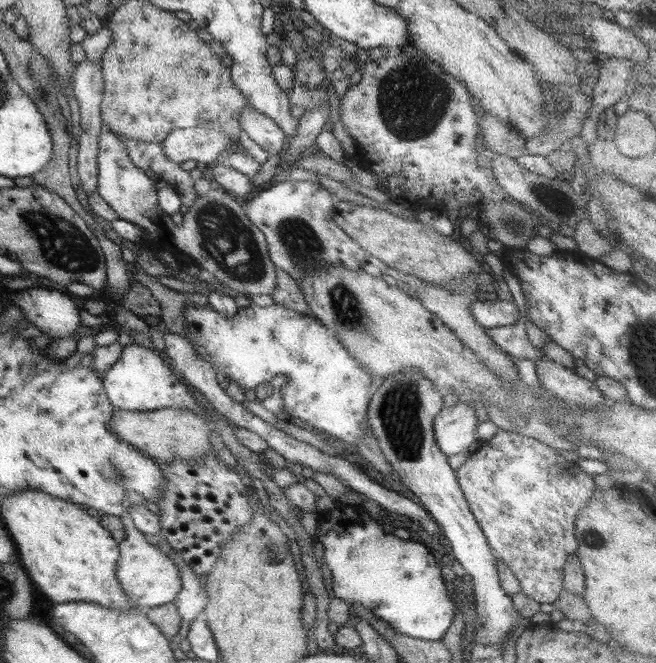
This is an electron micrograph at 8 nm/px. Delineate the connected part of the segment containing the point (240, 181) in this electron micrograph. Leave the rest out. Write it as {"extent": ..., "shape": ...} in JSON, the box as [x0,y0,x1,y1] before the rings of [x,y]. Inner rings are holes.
{"extent":[206,164,254,201],"shape":[[[212,164],[206,168],[207,177],[209,177],[214,185],[225,189],[228,193],[238,197],[239,201],[243,201],[245,196],[253,192],[254,184],[245,174],[234,170],[224,164]]]}

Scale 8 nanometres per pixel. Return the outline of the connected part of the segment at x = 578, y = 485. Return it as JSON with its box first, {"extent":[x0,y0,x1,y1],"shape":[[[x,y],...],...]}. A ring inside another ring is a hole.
{"extent":[456,429,597,604],"shape":[[[499,429],[499,431],[490,440],[481,442],[476,451],[470,454],[468,460],[464,464],[460,465],[460,468],[456,470],[458,484],[464,493],[465,499],[469,504],[472,514],[475,516],[477,523],[483,530],[488,544],[493,548],[493,552],[496,557],[499,558],[504,564],[507,564],[514,573],[514,576],[520,581],[521,592],[540,602],[540,604],[553,604],[553,602],[563,592],[563,570],[567,560],[571,554],[575,554],[578,548],[578,539],[574,532],[574,523],[576,520],[577,512],[584,508],[585,504],[594,496],[595,488],[597,487],[592,477],[584,472],[574,461],[568,461],[559,451],[534,439],[532,437],[526,437],[521,432],[505,431]]]}

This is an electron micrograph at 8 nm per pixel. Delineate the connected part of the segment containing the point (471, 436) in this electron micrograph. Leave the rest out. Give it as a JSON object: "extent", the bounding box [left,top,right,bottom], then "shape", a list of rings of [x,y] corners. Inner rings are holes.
{"extent":[434,402,479,456],"shape":[[[459,402],[452,407],[442,407],[435,416],[434,438],[446,456],[466,452],[478,440],[476,430],[479,424],[472,405],[473,403]]]}

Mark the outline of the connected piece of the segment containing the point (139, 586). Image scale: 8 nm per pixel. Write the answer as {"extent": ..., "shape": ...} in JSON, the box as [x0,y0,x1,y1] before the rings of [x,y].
{"extent":[115,512,181,608],"shape":[[[129,512],[120,516],[126,536],[119,541],[119,553],[115,575],[129,602],[139,608],[158,607],[174,602],[181,589],[179,568],[176,563],[140,532],[133,523]]]}

